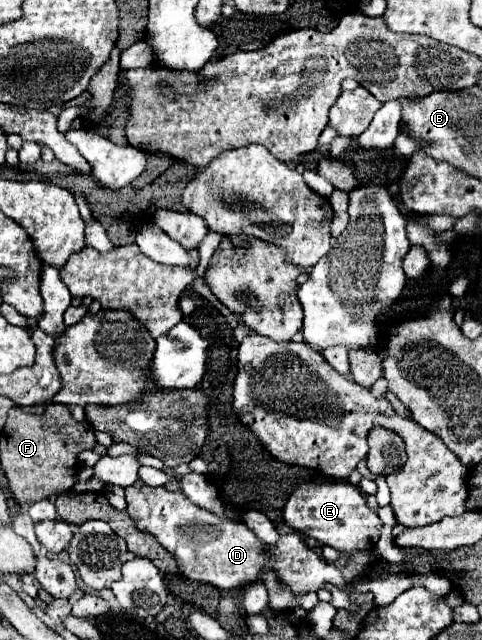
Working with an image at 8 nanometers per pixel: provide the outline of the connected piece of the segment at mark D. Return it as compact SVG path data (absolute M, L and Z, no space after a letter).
M141 480L125 488L125 496L127 496L127 512L135 520L137 528L143 532L151 532L159 540L159 544L175 556L181 574L185 578L207 582L223 590L233 590L259 582L265 570L275 570L279 582L289 586L289 590L295 596L307 592L319 592L331 584L343 592L357 592L357 594L371 592L373 602L377 606L391 604L401 592L409 590L411 586L425 586L427 590L441 596L451 592L453 588L451 580L443 574L391 574L385 578L379 576L349 584L339 568L335 568L333 564L325 562L319 554L315 554L305 544L305 540L295 532L279 536L279 540L273 546L265 544L247 528L245 522L211 514L195 506L183 492L169 492L163 486L151 488L145 486Z

